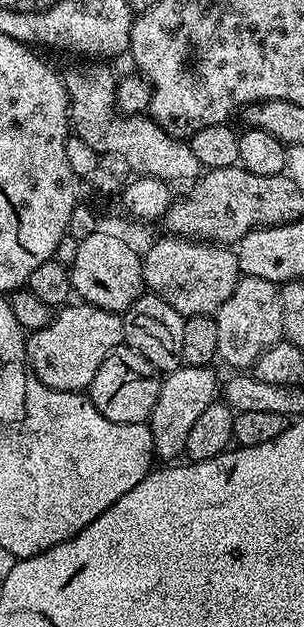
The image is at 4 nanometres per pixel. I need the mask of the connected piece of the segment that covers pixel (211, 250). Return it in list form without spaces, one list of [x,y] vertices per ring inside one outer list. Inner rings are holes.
[[[172,234],[162,237],[162,240],[155,241],[143,252],[141,265],[146,289],[152,295],[163,298],[163,302],[167,302],[167,306],[174,308],[180,316],[213,316],[221,309],[223,302],[227,302],[227,298],[235,294],[235,286],[242,278],[236,251],[223,244],[191,240]]]

